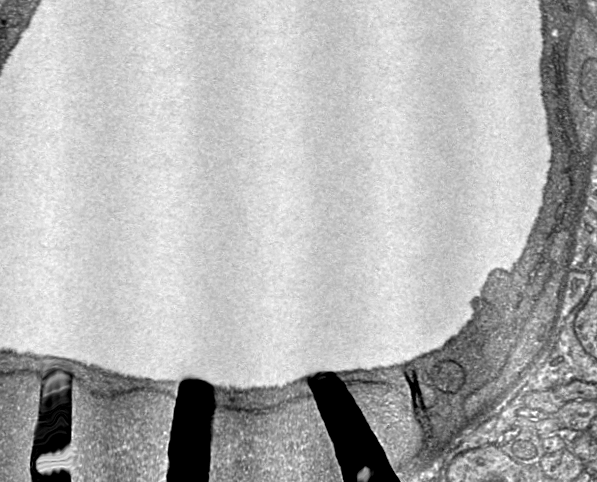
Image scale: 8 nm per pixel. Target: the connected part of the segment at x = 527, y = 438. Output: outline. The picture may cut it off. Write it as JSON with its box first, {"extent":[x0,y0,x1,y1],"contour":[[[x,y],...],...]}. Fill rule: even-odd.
{"extent":[494,430,544,466],"contour":[[[521,430],[510,441],[494,445],[497,445],[504,454],[522,466],[538,465],[544,456],[541,439],[528,431]]]}

